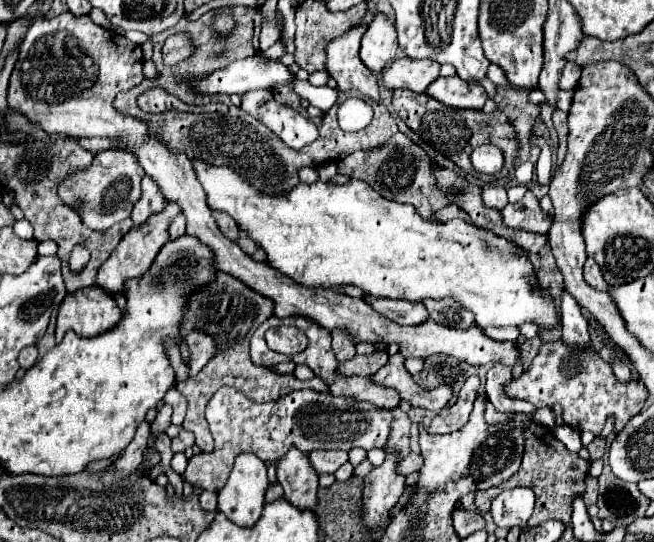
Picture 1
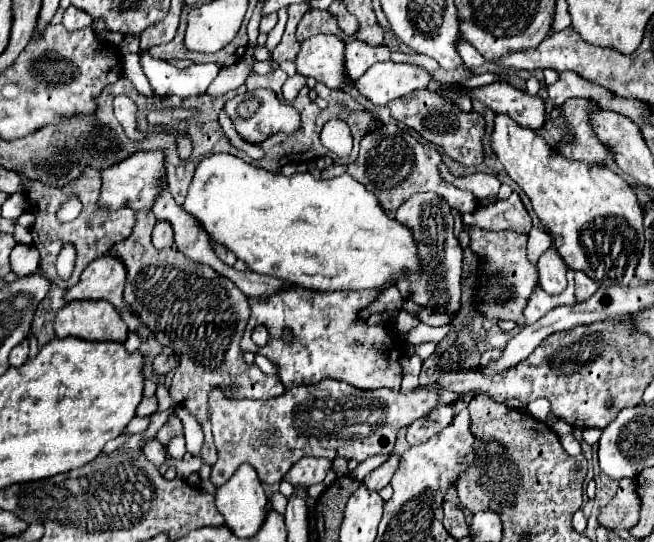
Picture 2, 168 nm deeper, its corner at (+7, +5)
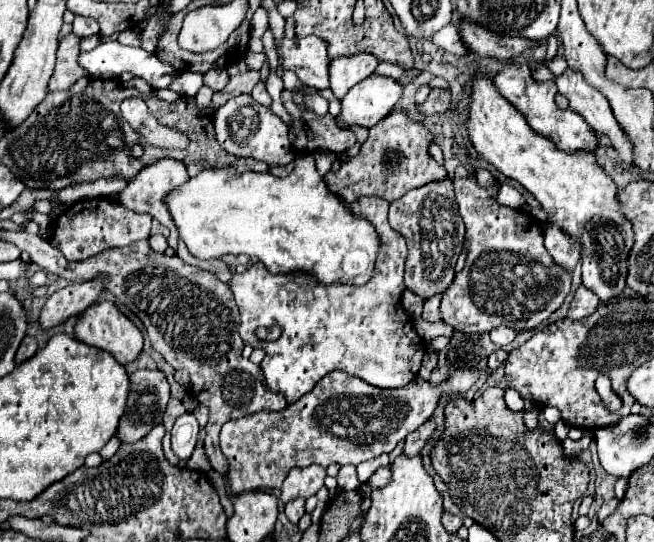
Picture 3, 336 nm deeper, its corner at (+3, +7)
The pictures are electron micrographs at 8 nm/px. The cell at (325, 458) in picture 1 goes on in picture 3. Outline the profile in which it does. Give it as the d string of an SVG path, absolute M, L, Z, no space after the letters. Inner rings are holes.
M306 466L306 468L290 470L290 474L286 476L280 488L282 502L286 504L296 498L314 496L324 486L324 478L326 478L326 470L322 466Z

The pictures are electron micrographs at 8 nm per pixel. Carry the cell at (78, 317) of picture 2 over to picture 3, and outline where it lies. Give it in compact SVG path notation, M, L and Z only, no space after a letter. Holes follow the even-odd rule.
M96 302L88 310L84 310L84 314L80 316L80 320L76 324L76 336L80 338L80 342L84 342L88 346L96 346L100 350L110 352L122 364L138 360L138 356L144 348L142 332L112 302Z

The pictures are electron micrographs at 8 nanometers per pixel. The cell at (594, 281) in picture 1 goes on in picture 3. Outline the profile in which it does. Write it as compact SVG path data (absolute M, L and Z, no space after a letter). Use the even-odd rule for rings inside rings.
M580 286L574 294L574 300L570 302L568 318L570 320L582 320L582 318L594 314L596 308L598 308L598 298L594 298L594 294L590 294L590 290Z

